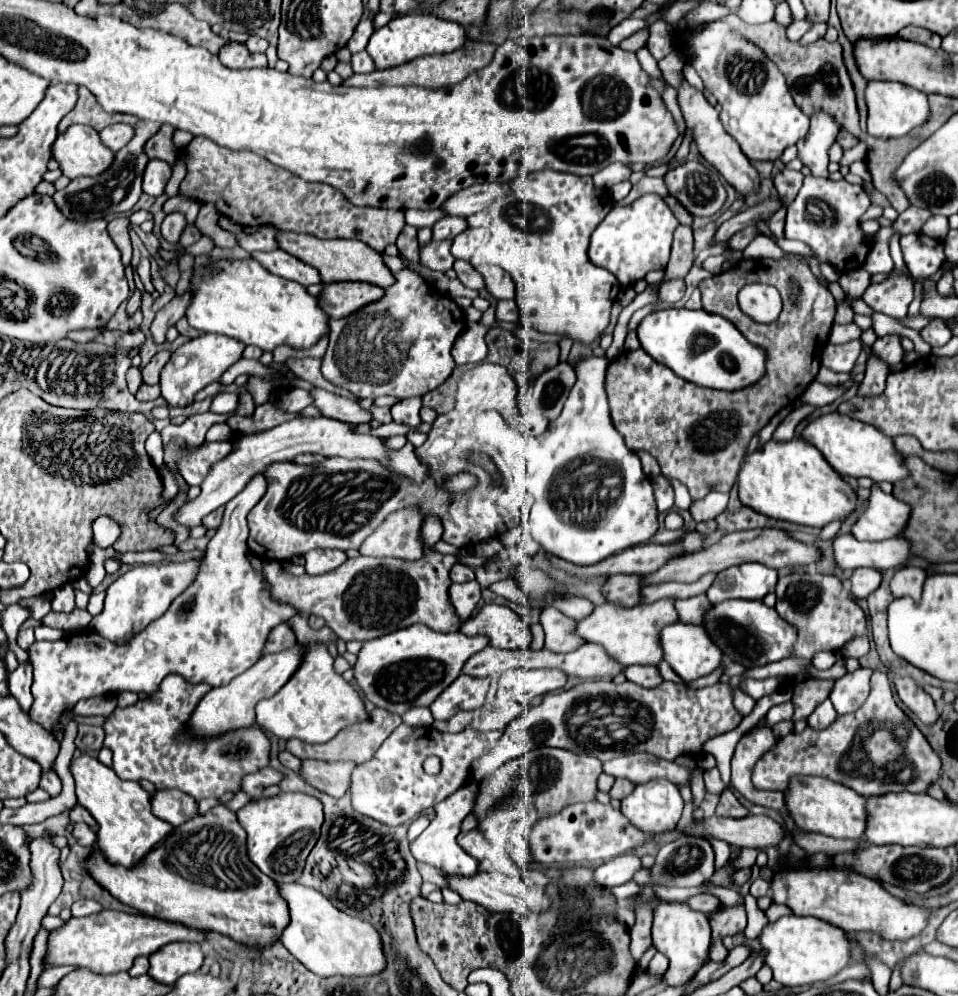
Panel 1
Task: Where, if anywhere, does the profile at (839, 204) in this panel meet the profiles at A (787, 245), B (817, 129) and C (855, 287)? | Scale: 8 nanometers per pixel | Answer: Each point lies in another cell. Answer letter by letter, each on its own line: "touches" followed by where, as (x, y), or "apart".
A: touches (805, 243)
B: touches (818, 176)
C: touches (852, 268)

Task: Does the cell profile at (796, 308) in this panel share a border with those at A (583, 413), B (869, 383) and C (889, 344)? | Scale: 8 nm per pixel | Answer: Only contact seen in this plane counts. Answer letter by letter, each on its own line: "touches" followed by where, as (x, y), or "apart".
A: touches (609, 412)
B: apart
C: apart

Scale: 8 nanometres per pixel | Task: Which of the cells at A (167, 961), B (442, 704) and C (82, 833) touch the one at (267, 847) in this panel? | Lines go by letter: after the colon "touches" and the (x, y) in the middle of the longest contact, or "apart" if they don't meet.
A: apart
B: apart
C: apart

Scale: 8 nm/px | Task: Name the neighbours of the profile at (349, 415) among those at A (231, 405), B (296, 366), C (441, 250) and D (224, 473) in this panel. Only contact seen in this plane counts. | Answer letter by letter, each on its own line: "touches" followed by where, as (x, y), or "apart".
A: apart
B: touches (336, 393)
C: apart
D: touches (336, 419)

